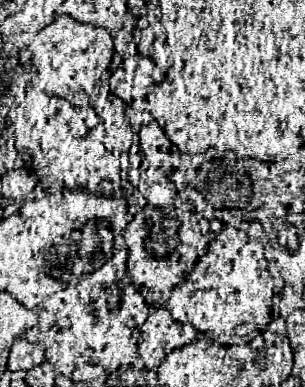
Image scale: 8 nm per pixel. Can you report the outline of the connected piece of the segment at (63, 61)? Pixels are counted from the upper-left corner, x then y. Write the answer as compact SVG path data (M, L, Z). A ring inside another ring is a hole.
M60 16L32 38L28 50L32 54L30 66L38 74L44 92L48 96L66 98L72 106L82 106L88 102L92 86L98 82L100 74L109 68L115 49L104 28Z

